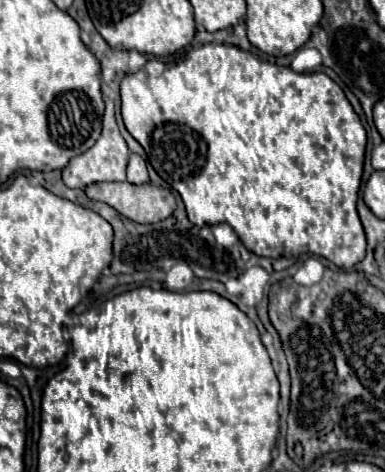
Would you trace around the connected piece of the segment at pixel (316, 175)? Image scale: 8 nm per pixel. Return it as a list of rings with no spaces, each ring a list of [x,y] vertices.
[[[207,43],[203,47],[193,47],[187,51],[185,59],[177,65],[165,65],[157,59],[147,61],[147,65],[127,75],[121,81],[121,115],[125,121],[127,131],[143,145],[147,151],[147,157],[153,165],[153,169],[173,187],[179,191],[187,215],[191,223],[197,227],[201,225],[217,225],[217,223],[229,223],[233,231],[239,235],[241,243],[255,255],[261,257],[297,257],[301,253],[311,253],[325,257],[327,261],[335,263],[337,267],[351,269],[359,261],[365,259],[365,231],[359,221],[357,213],[357,197],[361,189],[361,175],[363,175],[363,159],[365,159],[365,145],[367,145],[367,133],[361,125],[359,115],[353,111],[349,99],[345,97],[343,89],[331,81],[325,73],[295,73],[289,67],[281,67],[275,63],[259,61],[251,53],[241,51],[233,45],[221,45],[221,43]]]

